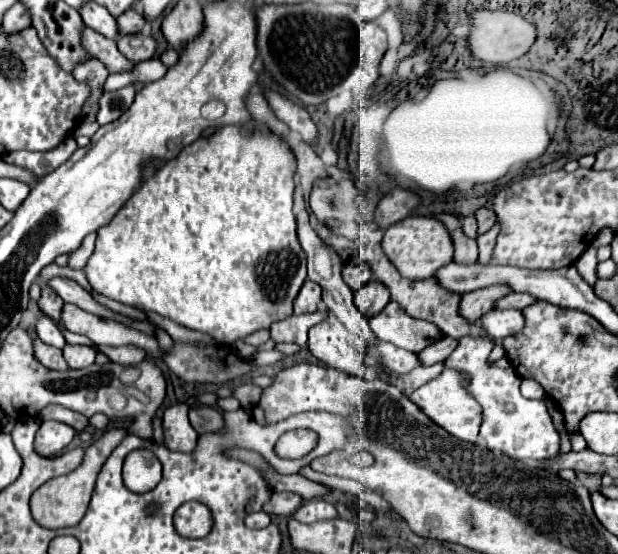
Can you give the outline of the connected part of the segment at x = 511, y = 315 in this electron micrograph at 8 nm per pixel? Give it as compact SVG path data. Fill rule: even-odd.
M492 308L480 318L482 328L492 334L496 340L502 340L510 334L518 334L524 328L524 316L520 310L498 310Z

